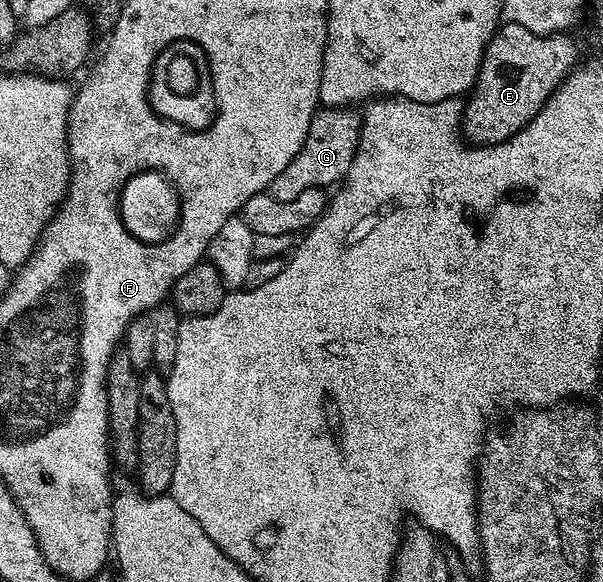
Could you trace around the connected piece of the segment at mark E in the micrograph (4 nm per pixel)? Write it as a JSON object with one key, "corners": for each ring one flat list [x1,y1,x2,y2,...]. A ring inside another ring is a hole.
{"corners":[[504,22,497,29,482,56,482,64,476,82,462,106,462,134,471,145,475,147,493,146,504,142,522,128,526,128,526,124,530,124,530,120,534,120,534,116,538,116,538,112,550,100,552,93,564,82,564,77,571,74,578,65,576,42,568,37,572,36,564,32,535,34,522,28,522,24,517,22]]}

